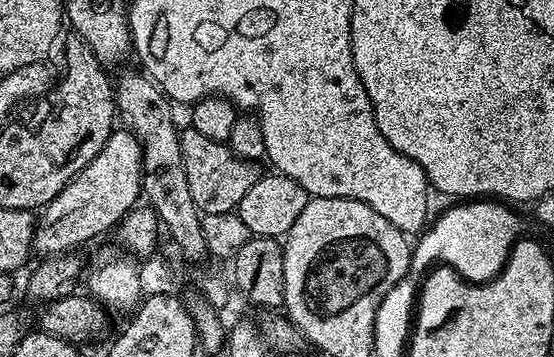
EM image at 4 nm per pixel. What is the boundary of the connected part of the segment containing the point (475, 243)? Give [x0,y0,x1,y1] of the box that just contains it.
[409,199,521,283]

